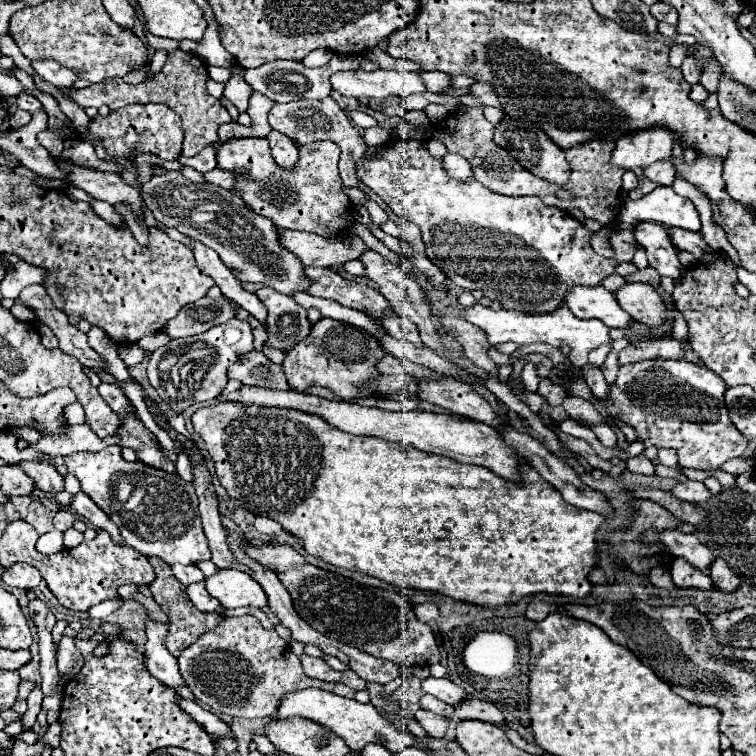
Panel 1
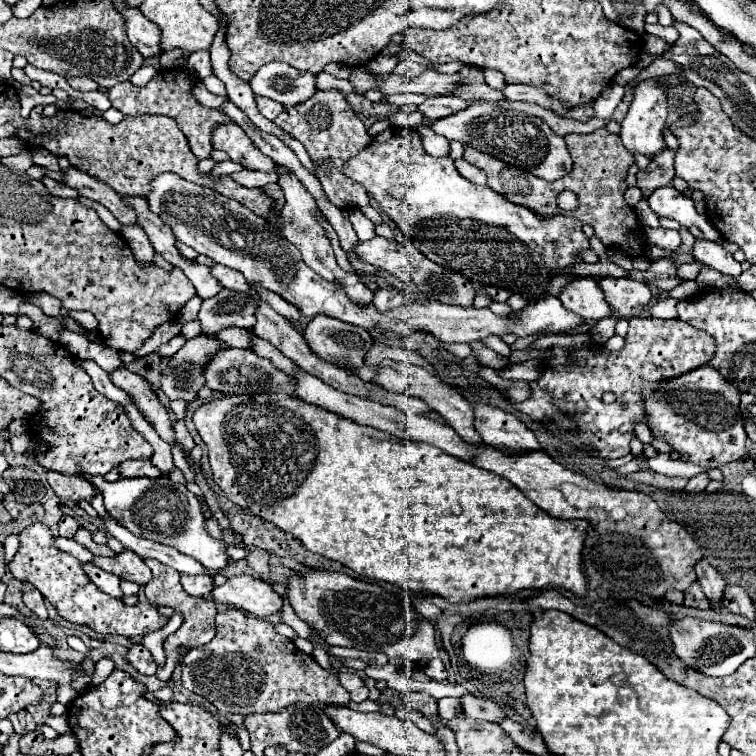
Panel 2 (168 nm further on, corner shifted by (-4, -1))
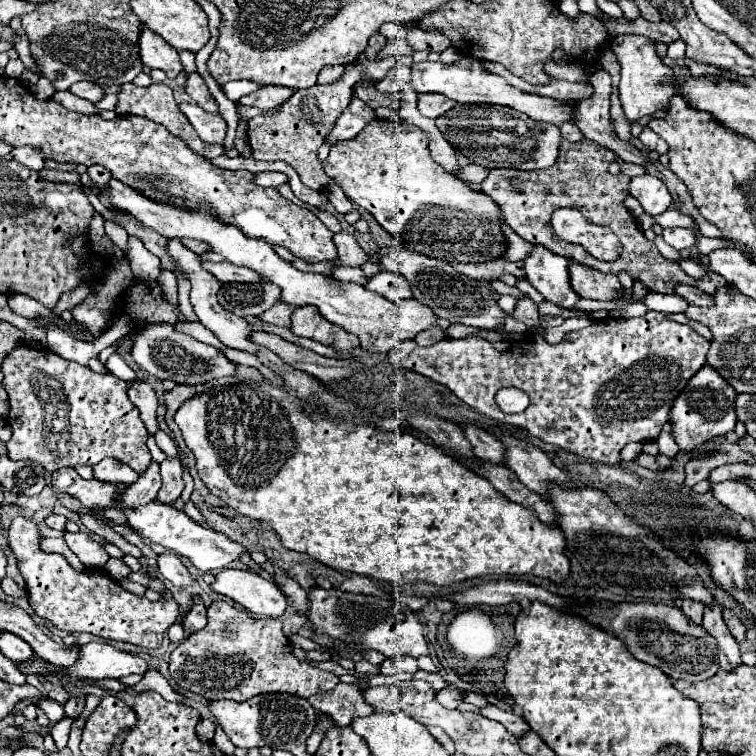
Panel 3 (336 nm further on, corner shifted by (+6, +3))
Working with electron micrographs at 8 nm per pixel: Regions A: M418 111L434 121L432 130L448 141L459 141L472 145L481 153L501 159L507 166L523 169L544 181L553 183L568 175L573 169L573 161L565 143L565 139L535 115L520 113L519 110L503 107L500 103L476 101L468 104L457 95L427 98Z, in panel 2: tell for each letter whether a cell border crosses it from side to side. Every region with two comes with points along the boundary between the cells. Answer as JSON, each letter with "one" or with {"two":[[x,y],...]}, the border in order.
{"A":{"two":[[469,104],[466,108],[433,120]]}}

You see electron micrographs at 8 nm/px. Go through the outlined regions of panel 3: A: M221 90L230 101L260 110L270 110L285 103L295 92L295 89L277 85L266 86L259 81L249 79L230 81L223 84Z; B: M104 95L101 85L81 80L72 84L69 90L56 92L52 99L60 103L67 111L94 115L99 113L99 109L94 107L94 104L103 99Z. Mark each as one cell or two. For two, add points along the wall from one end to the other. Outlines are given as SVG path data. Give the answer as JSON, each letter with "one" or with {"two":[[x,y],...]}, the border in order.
{"A":{"two":[[266,86],[245,94],[239,101]]},"B":{"two":[[68,90],[80,97],[86,98],[93,104]]}}

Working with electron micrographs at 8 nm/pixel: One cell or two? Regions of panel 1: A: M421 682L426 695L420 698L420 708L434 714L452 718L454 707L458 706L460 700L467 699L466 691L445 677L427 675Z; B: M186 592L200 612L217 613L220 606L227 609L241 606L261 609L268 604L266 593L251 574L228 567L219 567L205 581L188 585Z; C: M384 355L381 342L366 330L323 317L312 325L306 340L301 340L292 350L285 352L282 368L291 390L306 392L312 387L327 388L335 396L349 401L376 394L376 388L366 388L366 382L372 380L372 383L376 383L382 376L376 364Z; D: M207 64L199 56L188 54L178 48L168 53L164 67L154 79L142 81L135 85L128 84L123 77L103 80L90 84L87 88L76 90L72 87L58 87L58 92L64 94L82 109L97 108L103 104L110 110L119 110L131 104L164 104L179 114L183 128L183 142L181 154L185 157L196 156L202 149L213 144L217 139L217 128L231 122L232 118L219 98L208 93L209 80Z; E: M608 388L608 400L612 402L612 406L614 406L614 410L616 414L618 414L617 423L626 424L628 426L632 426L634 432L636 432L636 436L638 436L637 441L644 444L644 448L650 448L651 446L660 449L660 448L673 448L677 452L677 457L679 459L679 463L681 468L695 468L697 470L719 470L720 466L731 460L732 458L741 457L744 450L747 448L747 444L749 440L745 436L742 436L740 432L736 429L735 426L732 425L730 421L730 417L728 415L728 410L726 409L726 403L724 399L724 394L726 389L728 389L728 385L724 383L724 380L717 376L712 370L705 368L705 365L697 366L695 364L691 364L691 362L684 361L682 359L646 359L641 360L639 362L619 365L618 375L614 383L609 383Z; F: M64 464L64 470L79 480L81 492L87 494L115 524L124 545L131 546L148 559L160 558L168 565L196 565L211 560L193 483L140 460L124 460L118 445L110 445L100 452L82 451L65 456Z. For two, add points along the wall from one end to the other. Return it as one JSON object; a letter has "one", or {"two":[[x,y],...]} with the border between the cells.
{"A":{"two":[[426,694],[433,695],[453,707]]},"B":{"two":[[205,581],[205,589],[221,605]]},"C":"one","D":"one","E":"one","F":"one"}

